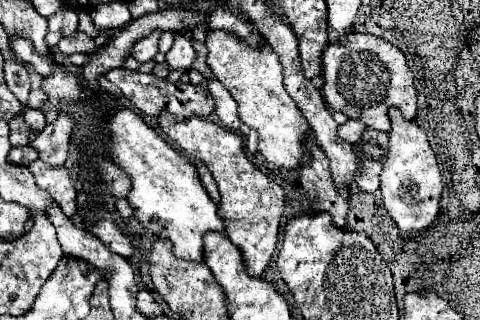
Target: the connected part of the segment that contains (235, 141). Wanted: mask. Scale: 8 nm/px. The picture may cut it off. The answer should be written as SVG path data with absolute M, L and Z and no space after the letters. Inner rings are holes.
M166 112L160 114L158 122L164 134L174 132L174 142L188 156L200 160L212 172L222 194L218 214L224 220L226 236L242 250L248 274L260 278L278 246L278 226L284 210L284 190L246 158L244 140L238 134L228 132L204 118L190 118L188 122L178 122Z

